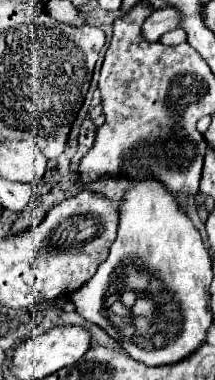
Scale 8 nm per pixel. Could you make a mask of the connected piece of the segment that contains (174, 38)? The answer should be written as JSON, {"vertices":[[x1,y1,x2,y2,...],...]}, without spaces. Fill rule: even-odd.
{"vertices":[[175,28,175,30,171,30,171,32,167,32,167,34,163,34,161,38,159,38,159,42,161,44,181,44,181,42,185,42,187,38,185,38,185,34,181,32,181,28]]}

